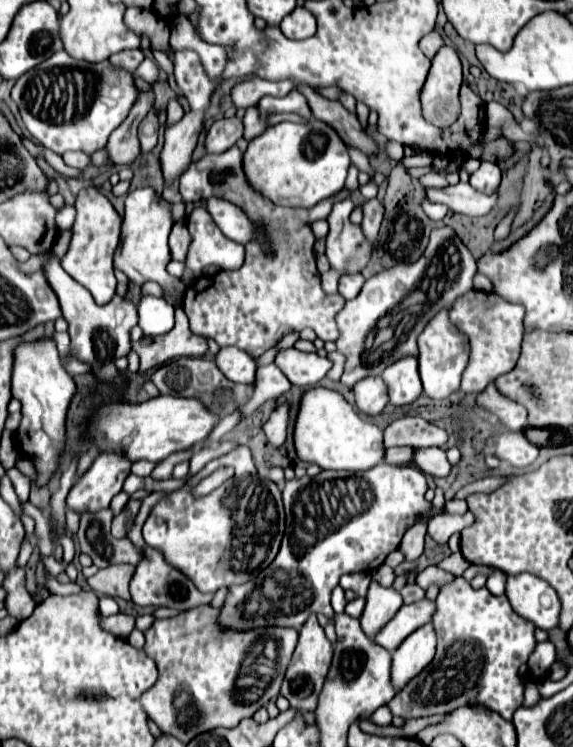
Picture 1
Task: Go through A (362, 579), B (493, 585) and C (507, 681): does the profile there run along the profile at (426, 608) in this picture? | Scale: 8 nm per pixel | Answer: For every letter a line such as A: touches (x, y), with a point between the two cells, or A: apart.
A: apart
B: apart
C: touches (433, 611)

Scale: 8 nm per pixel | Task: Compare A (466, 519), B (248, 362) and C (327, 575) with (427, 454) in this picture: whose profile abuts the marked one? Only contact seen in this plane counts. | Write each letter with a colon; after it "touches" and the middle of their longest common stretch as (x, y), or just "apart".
A: apart
B: apart
C: touches (419, 468)

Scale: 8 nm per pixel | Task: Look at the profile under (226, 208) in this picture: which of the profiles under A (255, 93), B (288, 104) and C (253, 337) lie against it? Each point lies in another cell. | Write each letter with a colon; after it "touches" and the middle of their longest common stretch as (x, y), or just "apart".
A: apart
B: apart
C: touches (242, 212)

